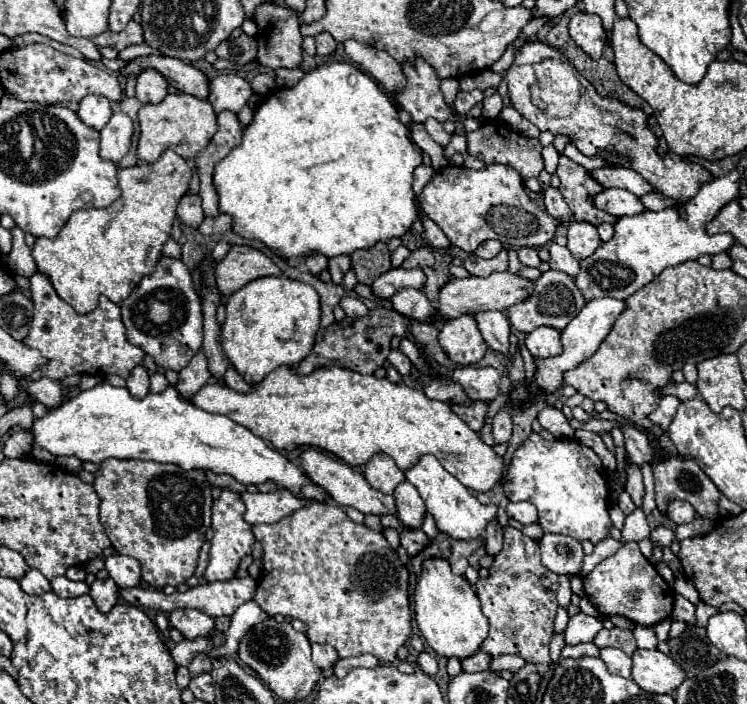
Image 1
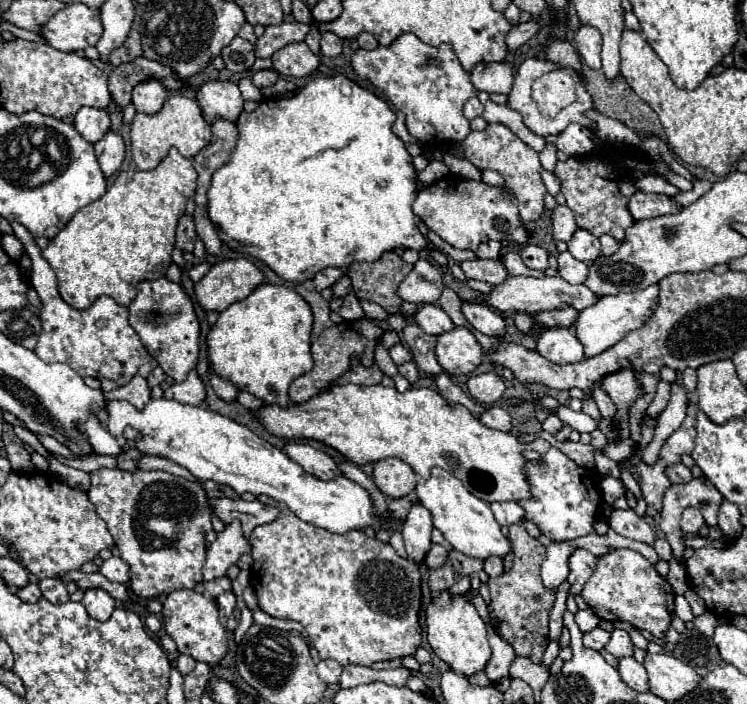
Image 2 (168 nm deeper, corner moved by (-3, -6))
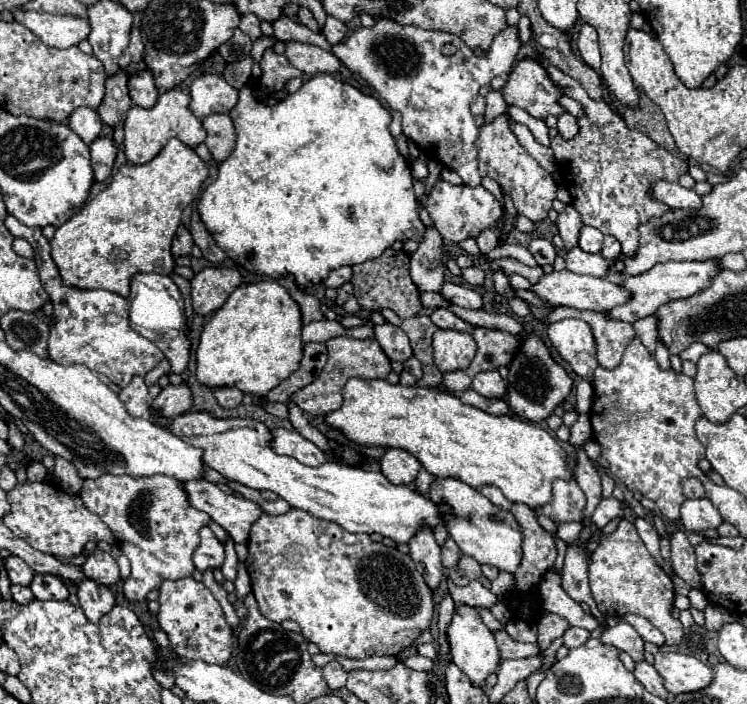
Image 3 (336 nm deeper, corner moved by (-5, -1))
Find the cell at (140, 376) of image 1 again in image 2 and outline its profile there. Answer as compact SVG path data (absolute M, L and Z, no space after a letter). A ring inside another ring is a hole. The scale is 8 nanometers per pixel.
M134 376L126 386L120 386L116 390L106 392L104 396L108 400L124 400L124 402L130 402L132 406L136 406L138 410L142 410L150 402L150 386L148 386L146 378Z

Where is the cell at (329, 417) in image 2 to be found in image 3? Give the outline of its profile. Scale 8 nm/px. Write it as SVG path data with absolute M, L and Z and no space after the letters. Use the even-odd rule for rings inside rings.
M352 377L342 389L344 403L338 411L330 411L326 415L326 425L338 429L346 435L348 441L362 447L396 447L412 453L424 469L434 477L458 477L474 489L482 489L482 485L498 487L504 497L512 503L526 503L536 509L552 499L552 481L554 479L570 479L570 471L566 467L566 453L558 445L558 441L544 429L527 421L519 421L508 415L496 417L484 413L472 405L462 403L456 395L442 393L428 387L404 387L392 385L384 379L364 381Z

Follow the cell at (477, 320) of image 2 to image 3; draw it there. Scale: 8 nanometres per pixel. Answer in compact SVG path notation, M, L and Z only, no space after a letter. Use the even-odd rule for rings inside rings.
M444 283L442 291L440 291L450 303L460 305L460 307L468 307L468 309L482 309L482 295L476 293L470 287L462 287L462 285L454 285L454 283Z

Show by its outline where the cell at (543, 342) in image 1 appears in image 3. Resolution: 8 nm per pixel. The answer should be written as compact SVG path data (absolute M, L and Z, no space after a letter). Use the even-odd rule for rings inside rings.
M564 319L548 327L548 339L558 355L574 369L576 375L594 381L596 345L588 323L580 319Z

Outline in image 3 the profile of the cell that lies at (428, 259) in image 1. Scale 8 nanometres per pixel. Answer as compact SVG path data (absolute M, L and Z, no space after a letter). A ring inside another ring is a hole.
M386 249L378 259L364 261L360 265L352 265L352 285L354 285L354 295L358 303L368 309L368 311L380 311L380 309L392 309L400 319L414 317L422 305L420 305L420 291L412 283L408 275L408 265L410 265L410 255L404 251L396 249Z

